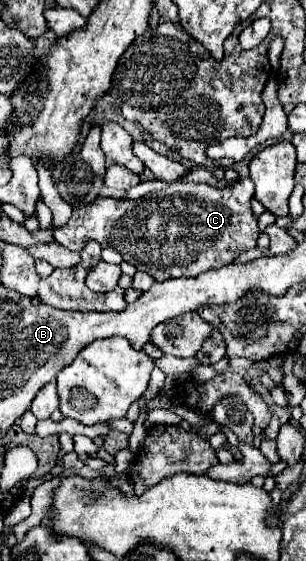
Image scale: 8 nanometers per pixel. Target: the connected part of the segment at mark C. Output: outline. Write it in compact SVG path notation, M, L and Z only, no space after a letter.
M173 182L173 184L169 184L165 190L161 190L161 196L159 196L159 190L157 190L157 192L145 194L145 196L139 198L139 200L97 198L97 200L91 202L91 204L79 204L79 206L75 206L75 208L73 208L73 216L69 218L69 222L67 222L65 226L61 226L61 228L55 228L55 238L57 238L63 246L67 246L69 250L75 250L75 252L81 250L81 244L83 244L85 240L97 240L103 248L113 248L113 250L117 250L117 252L123 256L125 262L133 264L139 272L151 274L157 282L169 280L169 278L177 278L177 276L189 276L189 278L191 278L191 276L199 276L201 272L207 272L207 270L211 270L211 268L221 268L221 266L225 266L225 264L231 264L241 252L247 252L247 250L251 250L251 248L257 246L259 226L257 226L257 218L253 216L253 210L251 210L251 204L249 204L251 196L253 196L253 184L251 184L251 182L247 182L247 184L235 184L235 186L229 186L229 188L213 188L213 186L209 186L209 184L197 184L197 182Z

